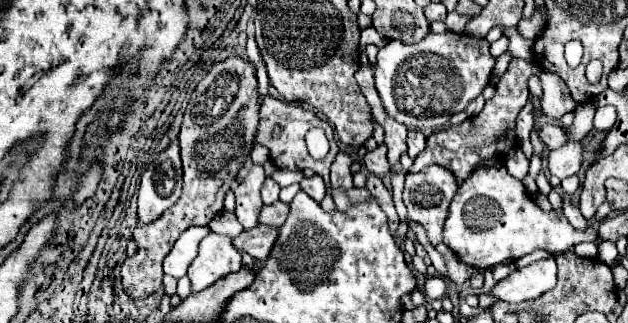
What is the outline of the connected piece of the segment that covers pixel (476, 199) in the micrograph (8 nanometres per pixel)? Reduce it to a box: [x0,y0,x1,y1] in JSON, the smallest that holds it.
[443,169,597,267]

